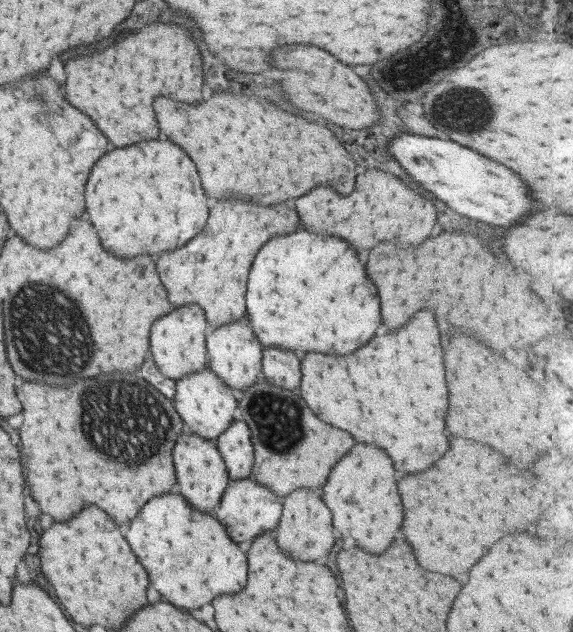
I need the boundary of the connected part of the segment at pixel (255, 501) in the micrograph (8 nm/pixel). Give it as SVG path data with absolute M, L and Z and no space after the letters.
M253 476L242 480L231 480L226 487L218 507L214 510L214 515L226 526L226 532L230 538L238 544L242 542L252 542L256 536L260 536L266 530L274 530L279 523L280 512L282 512L282 498L273 492L268 492L268 488L260 486Z

